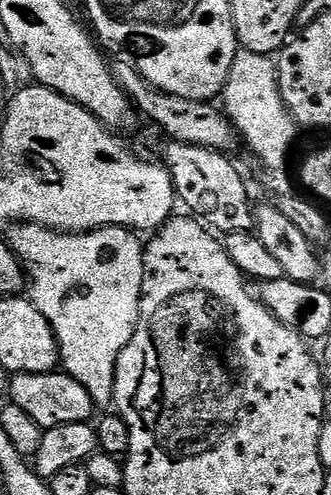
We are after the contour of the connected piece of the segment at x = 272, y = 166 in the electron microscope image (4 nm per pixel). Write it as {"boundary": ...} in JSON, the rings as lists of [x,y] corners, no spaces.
{"boundary":[[[239,49],[234,64],[231,66],[230,76],[224,86],[222,95],[222,109],[232,122],[237,135],[252,149],[252,154],[272,174],[280,174],[288,166],[288,153],[296,142],[298,127],[296,121],[290,116],[286,104],[282,100],[282,92],[277,84],[276,62],[269,56],[249,50]]]}

